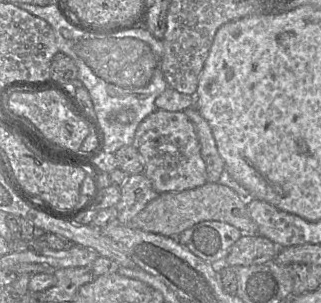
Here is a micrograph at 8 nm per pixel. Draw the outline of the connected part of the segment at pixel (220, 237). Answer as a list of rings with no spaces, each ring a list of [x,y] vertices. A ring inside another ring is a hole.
[[[203,221],[176,238],[199,258],[212,264],[222,264],[232,245],[242,235],[241,230],[228,223]]]

